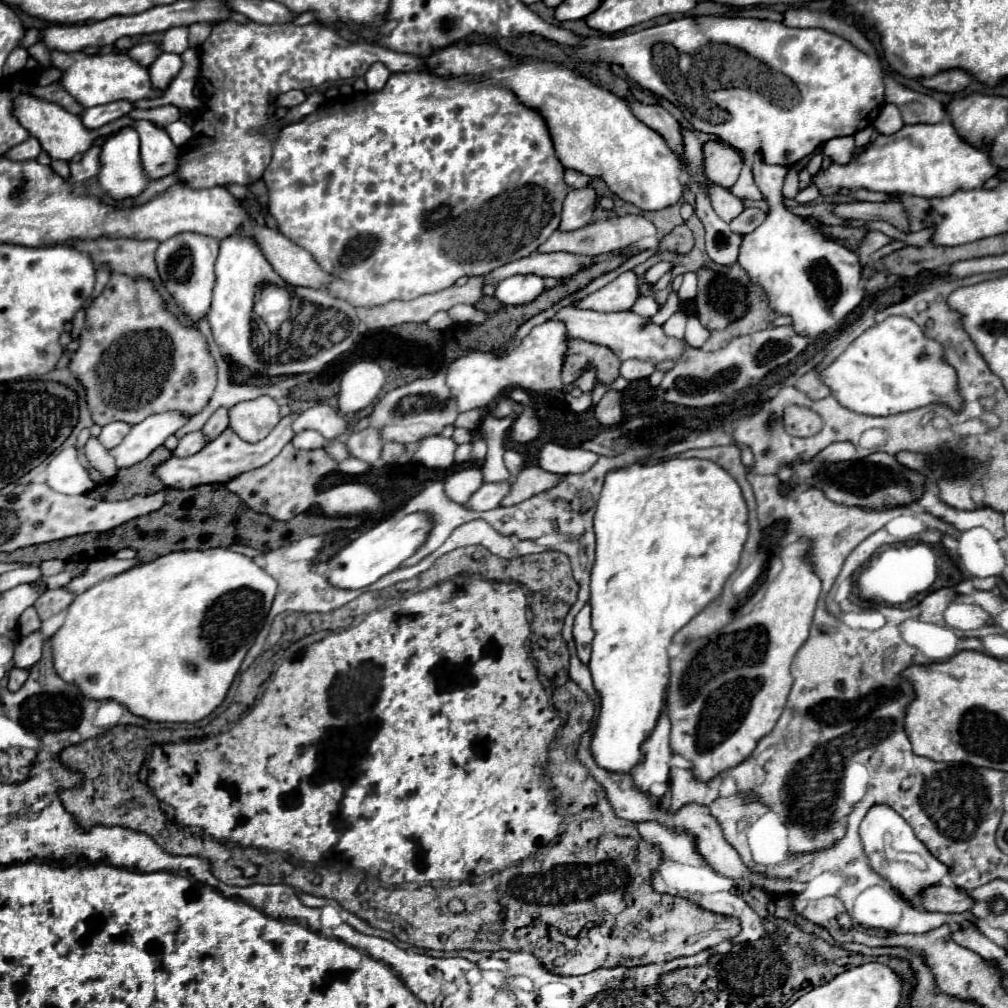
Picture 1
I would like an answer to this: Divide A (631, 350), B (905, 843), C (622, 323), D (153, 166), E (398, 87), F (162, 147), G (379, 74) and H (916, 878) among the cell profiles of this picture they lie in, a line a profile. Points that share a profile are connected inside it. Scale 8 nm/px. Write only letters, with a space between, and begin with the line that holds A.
A C
B H
D F
E
G

